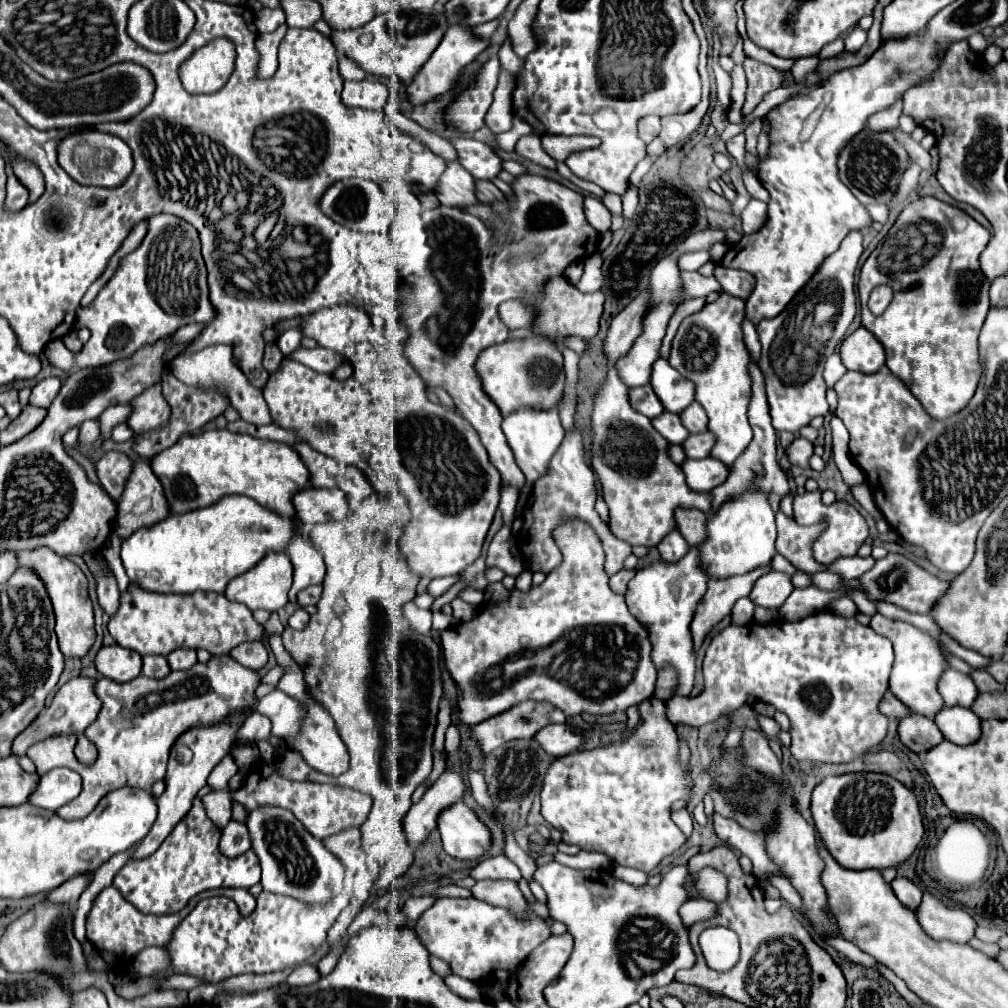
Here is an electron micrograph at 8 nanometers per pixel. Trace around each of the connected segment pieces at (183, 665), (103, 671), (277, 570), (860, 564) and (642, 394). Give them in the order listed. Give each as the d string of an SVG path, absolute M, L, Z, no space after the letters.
M178 648L168 654L168 662L172 670L188 670L196 664L196 650L194 648Z
M114 644L114 646L102 646L98 650L98 654L94 656L94 666L100 672L100 676L124 684L140 674L142 658L138 652Z
M268 554L264 558L264 562L260 562L256 568L248 570L246 574L236 576L232 582L228 582L224 596L230 602L240 602L240 604L248 606L250 610L276 612L288 604L288 592L292 588L292 578L294 578L294 570L292 570L290 558L286 554Z
M852 556L852 558L838 558L834 564L830 564L826 570L832 574L842 576L844 580L854 580L860 574L864 574L866 570L870 570L870 566L874 564L874 558L862 558L862 556Z
M650 384L630 390L630 406L636 412L648 416L648 418L656 418L656 416L660 416L664 412L664 408L662 408L660 400L656 398L656 394L654 394Z

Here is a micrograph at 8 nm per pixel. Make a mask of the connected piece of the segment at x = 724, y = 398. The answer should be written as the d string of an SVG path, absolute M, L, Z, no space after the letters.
M722 292L718 300L706 304L700 312L680 324L668 358L684 378L694 382L696 402L708 414L708 432L716 436L710 456L724 462L728 468L732 468L736 458L752 440L752 428L746 416L750 402L750 380L746 366L750 362L750 354L742 340L742 318L744 300Z

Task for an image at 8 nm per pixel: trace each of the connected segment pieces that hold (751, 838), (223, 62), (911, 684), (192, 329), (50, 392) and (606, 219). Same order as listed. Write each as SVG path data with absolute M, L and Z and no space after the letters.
M722 814L712 816L714 820L714 832L716 836L726 842L730 848L740 850L742 854L746 854L752 864L754 864L754 874L762 874L762 872L774 872L778 874L778 868L772 864L772 860L768 858L766 850L764 850L764 840L760 838L760 834L752 834L752 830L740 826L736 822L736 818L724 818Z
M216 38L180 64L180 80L188 92L216 92L228 82L234 60L236 46L227 38Z
M880 612L872 616L870 622L872 630L880 632L882 636L886 636L892 646L894 646L894 664L892 664L892 672L890 672L890 692L896 694L896 698L900 698L900 702L904 702L904 706L908 706L910 712L926 716L926 718L934 718L936 712L944 706L938 690L936 690L936 682L938 676L944 670L944 656L938 648L938 644L920 628L902 622L902 620L892 620L882 616Z
M188 324L188 326L182 326L172 338L168 340L176 340L176 342L188 342L192 338L196 338L196 334L200 334L200 330L204 328L204 324Z
M46 378L46 380L38 382L32 388L32 394L30 394L30 402L28 404L48 408L52 404L52 400L56 398L56 394L60 392L60 386L62 386L62 382L58 378Z
M586 196L584 198L584 214L586 214L586 220L592 224L592 228L596 228L598 232L606 232L610 228L610 212L602 204L600 198Z

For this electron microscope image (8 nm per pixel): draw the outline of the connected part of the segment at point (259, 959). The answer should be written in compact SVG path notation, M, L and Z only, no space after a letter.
M262 892L256 910L244 918L230 898L204 898L174 930L174 938L168 944L174 968L168 974L190 974L208 982L224 982L248 972L270 974L294 968L312 958L326 942L338 914L332 904L306 904L296 898Z

